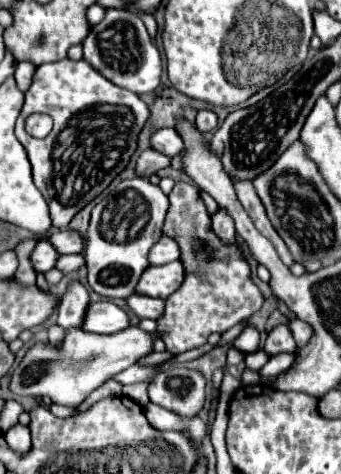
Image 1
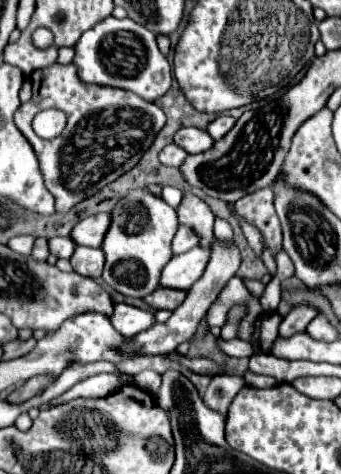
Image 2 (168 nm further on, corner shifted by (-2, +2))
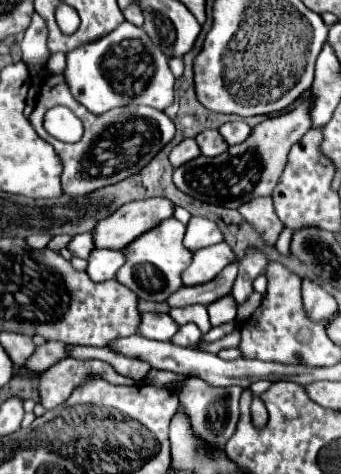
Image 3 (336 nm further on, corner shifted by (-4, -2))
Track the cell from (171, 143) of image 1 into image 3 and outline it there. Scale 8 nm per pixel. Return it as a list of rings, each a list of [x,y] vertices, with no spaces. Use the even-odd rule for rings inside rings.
[[[208,130],[208,132],[200,132],[196,136],[198,148],[202,156],[218,156],[220,152],[224,152],[228,148],[228,142],[222,140],[218,130]]]

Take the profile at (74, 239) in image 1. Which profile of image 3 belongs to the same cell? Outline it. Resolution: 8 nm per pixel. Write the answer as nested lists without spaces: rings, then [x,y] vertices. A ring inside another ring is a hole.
[[[146,198],[120,206],[112,216],[100,220],[94,230],[96,248],[124,248],[136,236],[156,226],[160,220],[170,218],[174,204],[168,198]]]

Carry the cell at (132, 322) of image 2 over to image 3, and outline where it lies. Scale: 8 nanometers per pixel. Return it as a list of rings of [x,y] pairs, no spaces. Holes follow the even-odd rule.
[[[146,312],[140,314],[140,324],[138,324],[138,334],[150,340],[162,340],[168,342],[172,334],[176,334],[178,324],[168,314],[158,314],[158,312]]]

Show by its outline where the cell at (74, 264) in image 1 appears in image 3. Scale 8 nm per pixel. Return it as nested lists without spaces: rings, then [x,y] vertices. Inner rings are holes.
[[[92,250],[92,254],[88,256],[86,274],[94,282],[104,282],[114,278],[122,264],[124,264],[124,254],[120,250]]]

